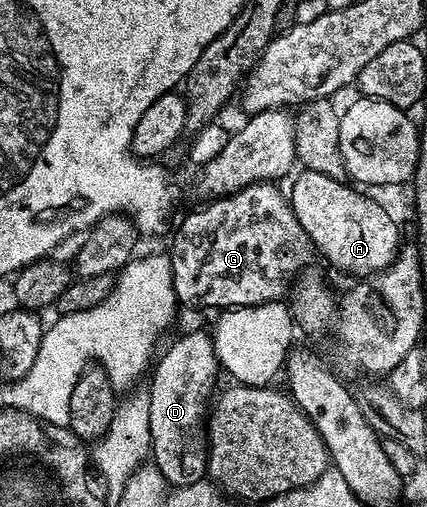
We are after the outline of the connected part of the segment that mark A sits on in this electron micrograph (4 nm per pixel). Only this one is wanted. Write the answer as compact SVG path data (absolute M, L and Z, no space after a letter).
M302 169L300 173L293 187L287 190L287 197L303 232L307 232L320 257L322 254L345 274L377 276L388 271L399 249L397 226L392 216L375 199L360 194L365 192L352 185L331 180L331 176L323 176L323 172Z

